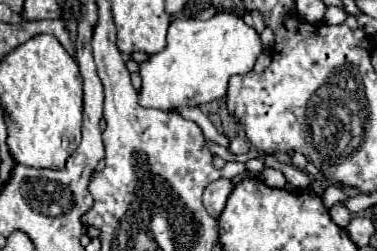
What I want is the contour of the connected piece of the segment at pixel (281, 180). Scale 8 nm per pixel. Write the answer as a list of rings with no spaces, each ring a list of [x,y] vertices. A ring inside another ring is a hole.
[[[265,168],[263,172],[263,178],[265,178],[265,184],[271,186],[271,188],[283,188],[285,186],[285,176],[281,170],[275,170],[275,168]]]

